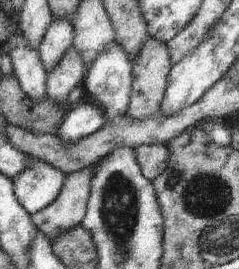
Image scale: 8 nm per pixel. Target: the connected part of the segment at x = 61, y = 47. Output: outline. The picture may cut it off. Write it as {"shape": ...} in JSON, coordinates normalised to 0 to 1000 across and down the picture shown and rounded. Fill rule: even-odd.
{"shape":[[[222,71],[155,186],[197,271],[247,238],[305,160],[310,97],[301,82],[272,71]]]}

